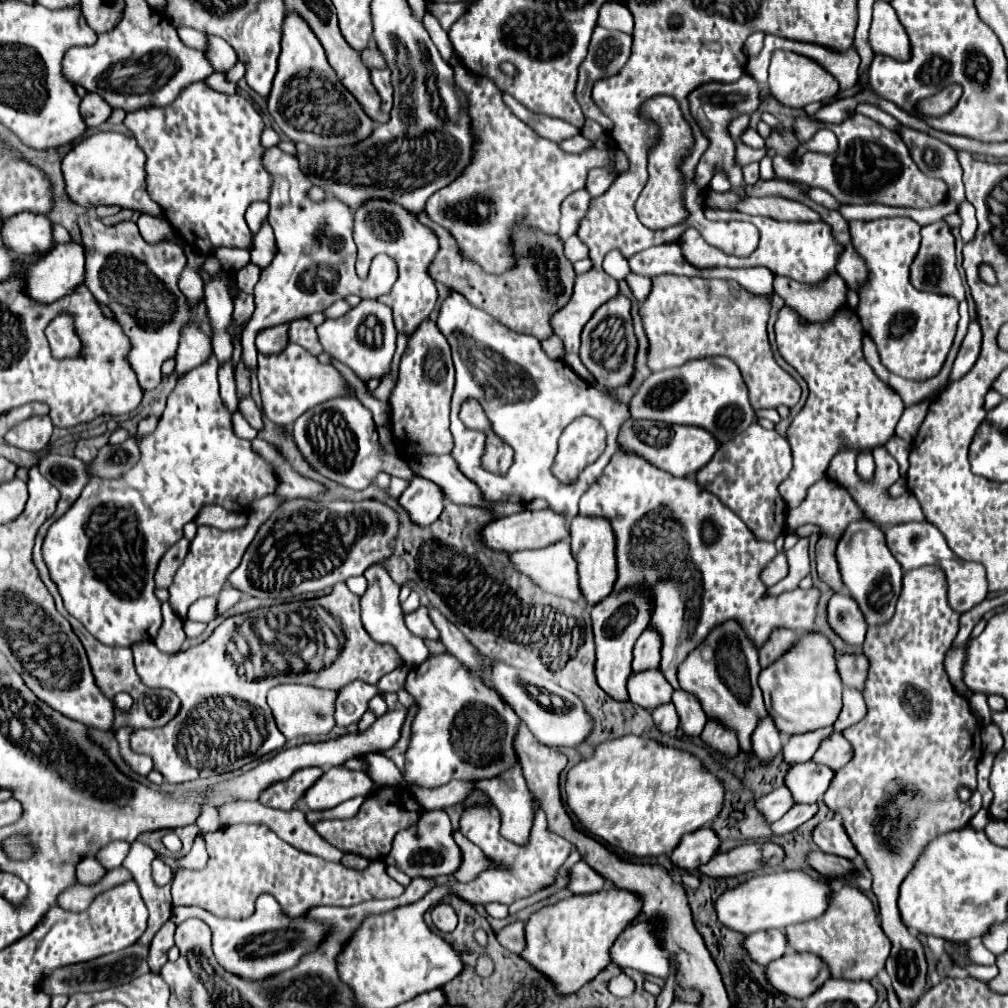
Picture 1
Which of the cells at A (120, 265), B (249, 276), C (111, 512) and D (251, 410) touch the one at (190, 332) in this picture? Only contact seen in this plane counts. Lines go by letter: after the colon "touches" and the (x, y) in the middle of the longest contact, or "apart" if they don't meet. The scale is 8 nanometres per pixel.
A: touches (181, 329)
B: apart
C: touches (196, 366)
D: apart

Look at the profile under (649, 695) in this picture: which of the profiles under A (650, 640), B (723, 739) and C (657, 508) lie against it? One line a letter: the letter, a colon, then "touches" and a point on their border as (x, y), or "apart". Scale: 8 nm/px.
A: touches (645, 669)
B: apart
C: touches (666, 678)

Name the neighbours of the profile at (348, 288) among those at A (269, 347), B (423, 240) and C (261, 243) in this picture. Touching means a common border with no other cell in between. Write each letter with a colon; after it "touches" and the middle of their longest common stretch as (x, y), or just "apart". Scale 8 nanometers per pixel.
A: touches (262, 330)
B: touches (355, 247)
C: touches (274, 243)

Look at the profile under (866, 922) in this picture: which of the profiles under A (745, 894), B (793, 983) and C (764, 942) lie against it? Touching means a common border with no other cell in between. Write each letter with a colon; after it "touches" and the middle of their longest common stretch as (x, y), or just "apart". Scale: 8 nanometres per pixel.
A: touches (816, 918)
B: touches (816, 955)
C: touches (786, 939)

